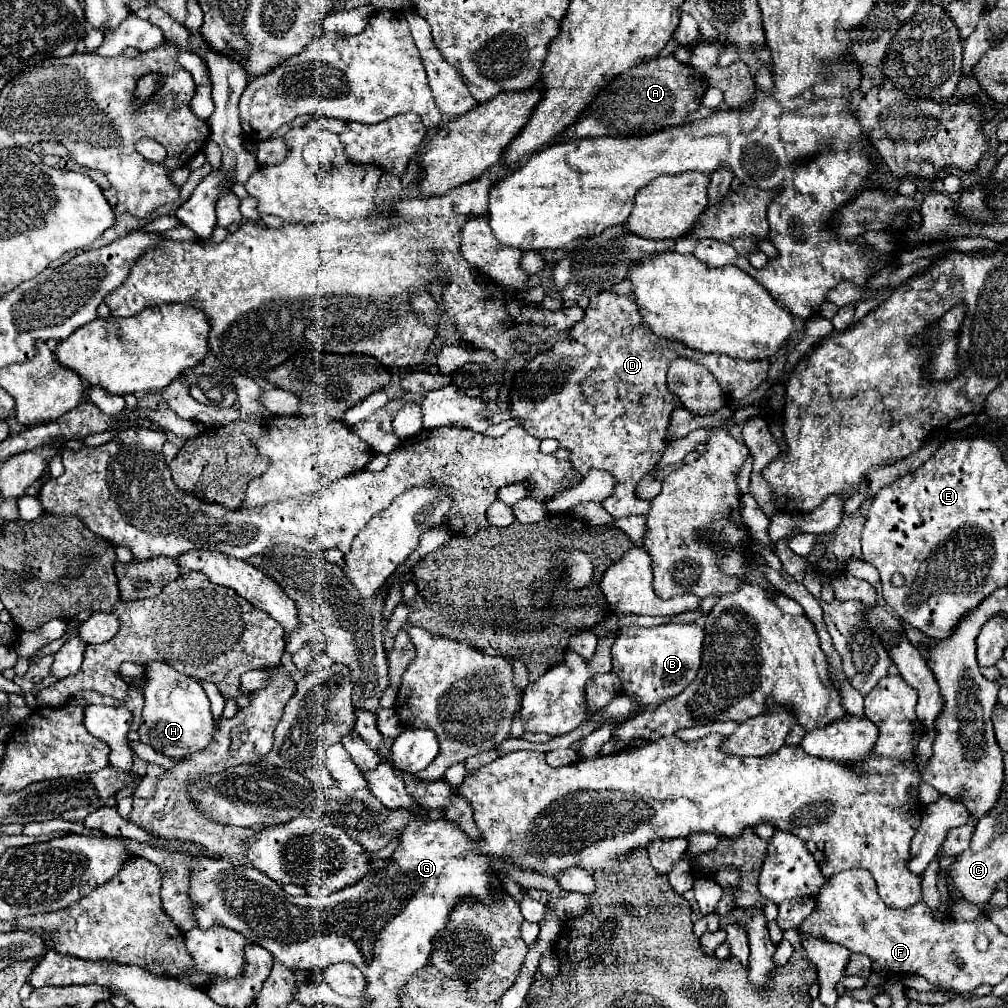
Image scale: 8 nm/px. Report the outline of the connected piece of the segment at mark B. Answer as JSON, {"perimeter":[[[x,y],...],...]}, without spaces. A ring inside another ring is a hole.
{"perimeter":[[[668,623],[660,627],[622,627],[614,645],[612,645],[612,667],[620,677],[622,693],[634,697],[634,701],[642,707],[656,707],[676,695],[680,695],[694,679],[702,663],[702,643],[704,629],[696,623]]]}

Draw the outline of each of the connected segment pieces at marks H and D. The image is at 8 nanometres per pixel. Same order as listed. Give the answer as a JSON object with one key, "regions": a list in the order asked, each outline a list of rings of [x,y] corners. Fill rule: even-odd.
{"regions":[[[[164,661],[144,663],[144,713],[140,723],[140,741],[168,757],[190,757],[208,747],[214,735],[216,721],[210,713],[210,701],[202,685],[188,675],[178,673],[172,665]]],[[[602,291],[600,295],[592,295],[590,297],[590,305],[584,309],[584,319],[578,321],[568,333],[564,339],[560,339],[554,347],[550,347],[548,351],[542,351],[538,353],[534,359],[530,359],[514,377],[514,387],[510,389],[510,413],[514,419],[520,419],[522,421],[522,427],[528,431],[528,435],[532,437],[538,437],[538,439],[546,439],[546,437],[552,437],[558,441],[560,447],[568,449],[570,451],[570,461],[572,461],[572,467],[574,471],[578,473],[580,479],[586,477],[586,473],[590,469],[604,469],[608,471],[612,477],[614,477],[614,491],[610,497],[606,497],[602,501],[602,507],[612,515],[612,517],[630,517],[630,515],[644,515],[648,511],[648,503],[642,503],[640,499],[636,499],[634,495],[634,487],[636,483],[642,479],[644,473],[652,471],[652,467],[660,461],[662,453],[666,451],[668,447],[668,425],[670,425],[670,417],[672,417],[672,411],[676,407],[682,406],[682,403],[666,387],[666,369],[668,369],[668,343],[660,337],[654,337],[650,333],[650,327],[642,321],[642,315],[638,313],[638,307],[636,307],[636,301],[634,301],[634,295],[628,293],[628,295],[618,295],[618,293],[612,293],[612,291]]]]}

